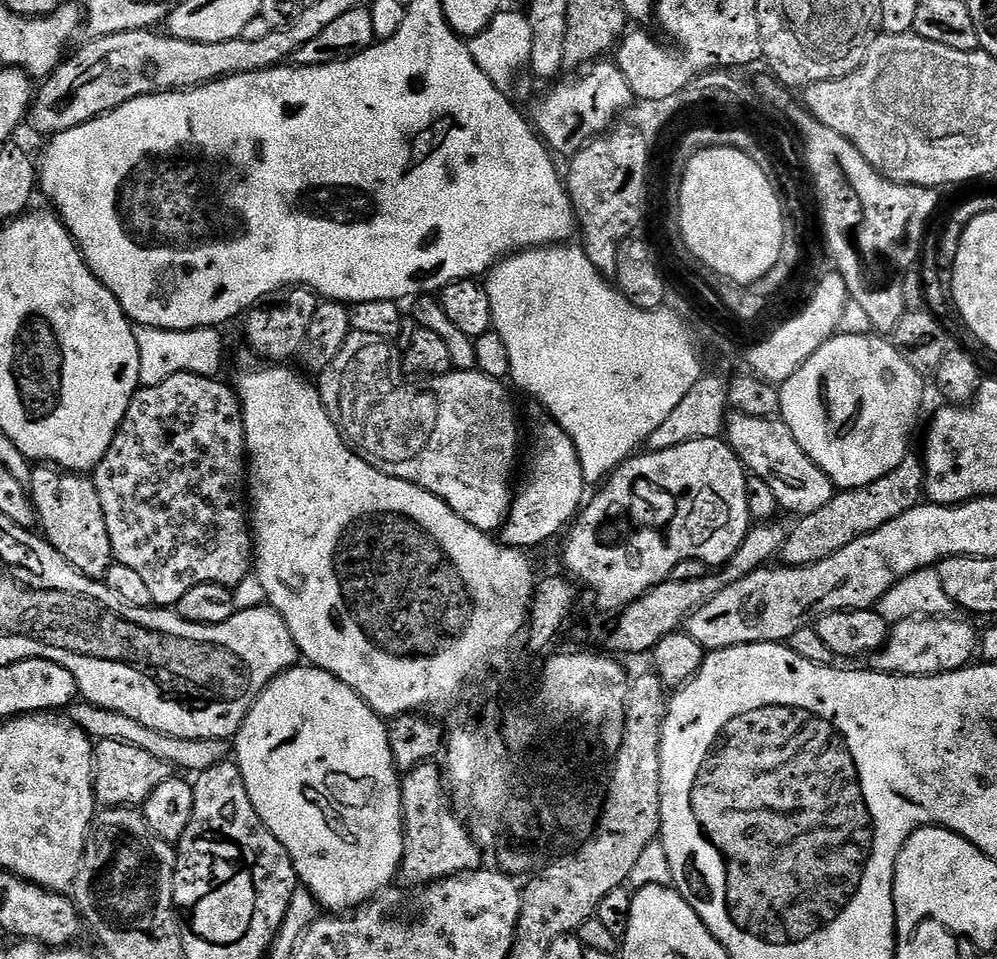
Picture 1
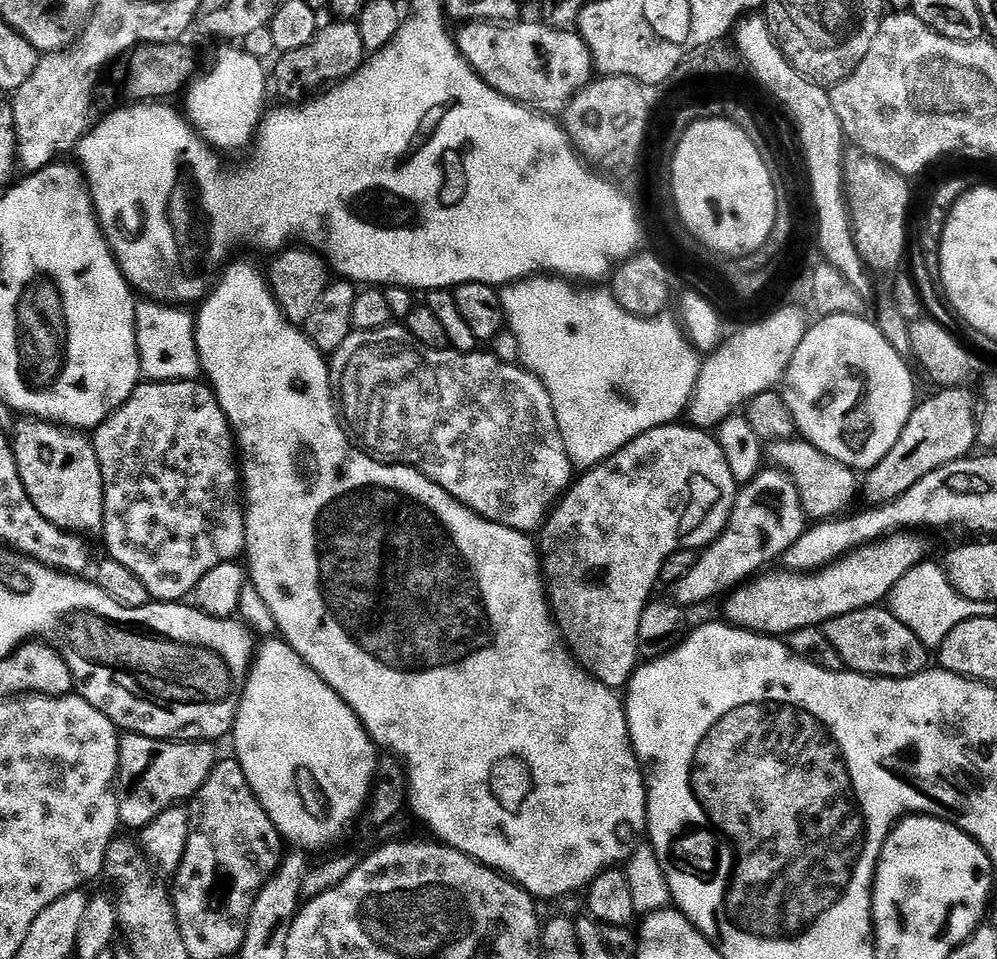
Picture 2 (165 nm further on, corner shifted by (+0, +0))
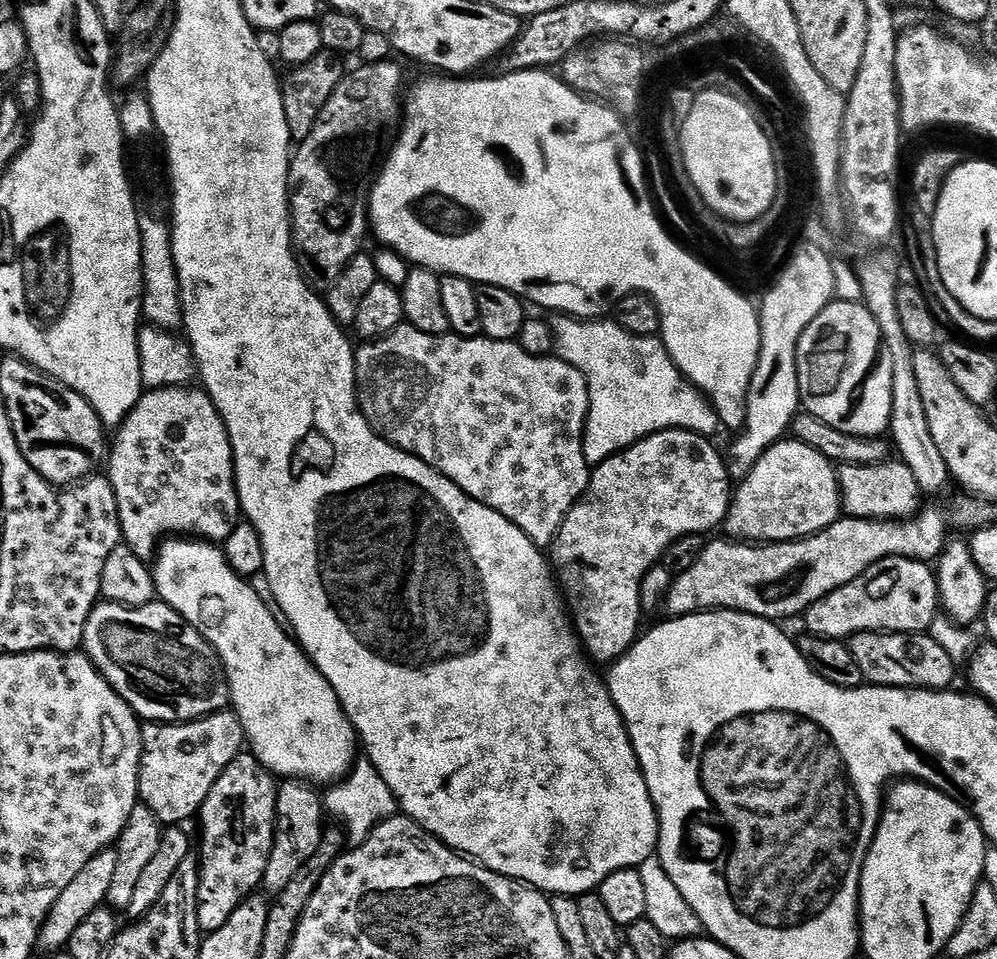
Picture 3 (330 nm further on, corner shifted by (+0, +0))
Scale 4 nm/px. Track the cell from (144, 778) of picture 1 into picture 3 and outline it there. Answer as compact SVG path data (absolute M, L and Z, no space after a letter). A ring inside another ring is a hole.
M221 710L219 712L213 712L212 715L203 717L198 720L190 720L187 722L181 722L179 724L166 724L157 727L157 732L150 736L147 741L146 747L144 749L144 755L140 761L140 795L142 797L143 803L148 803L148 808L153 812L154 815L158 816L160 819L165 820L165 825L168 826L180 826L185 822L183 820L188 820L191 818L199 817L200 808L206 802L206 798L214 791L218 778L227 772L228 767L234 763L235 760L241 759L242 753L240 751L245 751L246 741L244 738L244 728L240 724L240 720L228 710Z

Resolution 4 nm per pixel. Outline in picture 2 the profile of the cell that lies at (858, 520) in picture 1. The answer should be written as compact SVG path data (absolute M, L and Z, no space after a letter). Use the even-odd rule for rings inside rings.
M968 386L942 388L933 391L934 394L929 400L921 399L917 403L916 409L910 414L910 418L898 438L898 442L894 442L894 450L890 450L890 454L886 454L886 458L882 458L882 462L878 462L878 466L874 466L863 479L862 496L863 499L864 496L868 499L869 505L889 504L890 501L897 500L902 494L906 494L906 490L910 490L910 486L922 482L922 478L926 478L926 474L934 474L934 470L938 470L950 462L963 460L977 447L978 396L970 389L971 387Z

